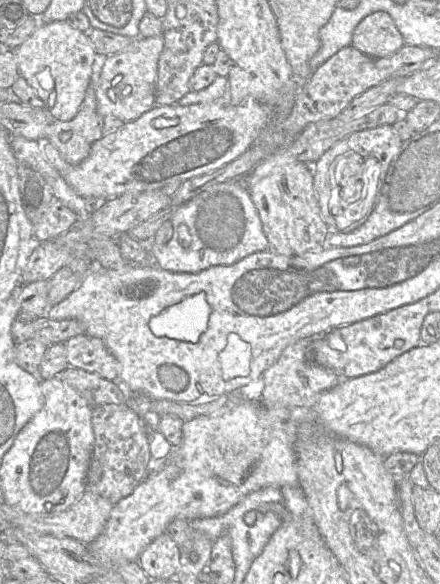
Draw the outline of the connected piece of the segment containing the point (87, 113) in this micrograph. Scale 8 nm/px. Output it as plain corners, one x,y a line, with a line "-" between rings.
90,83
88,85
82,106
74,118
66,122
53,120
47,127
44,140
51,142
58,149
62,158
70,165
77,165
86,159
92,144
103,137
103,117
97,112
95,89
95,84

